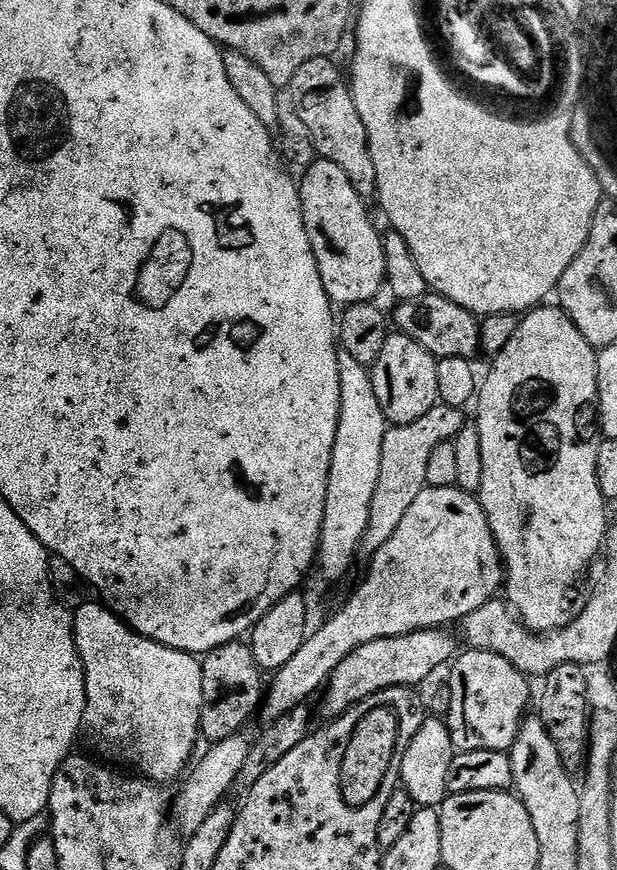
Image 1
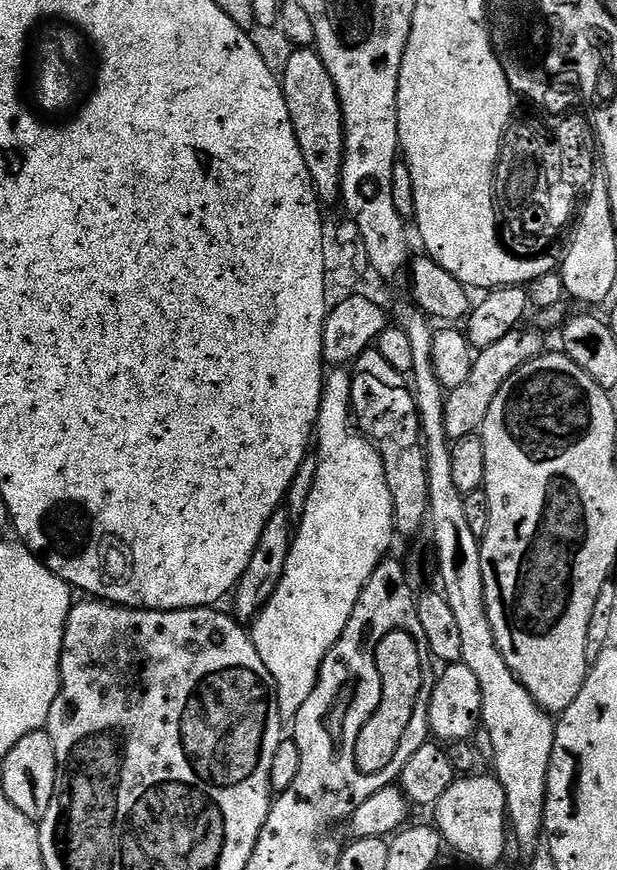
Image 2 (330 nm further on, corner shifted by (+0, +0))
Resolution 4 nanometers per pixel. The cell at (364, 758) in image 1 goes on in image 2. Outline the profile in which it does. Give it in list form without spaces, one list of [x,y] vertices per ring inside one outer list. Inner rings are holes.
[[[388,628],[372,648],[372,666],[378,666],[384,682],[384,702],[368,728],[364,730],[360,744],[356,748],[357,775],[383,775],[402,746],[402,738],[414,720],[414,714],[420,704],[420,696],[424,690],[423,653],[420,640],[416,640],[416,632],[408,632],[408,628]]]

